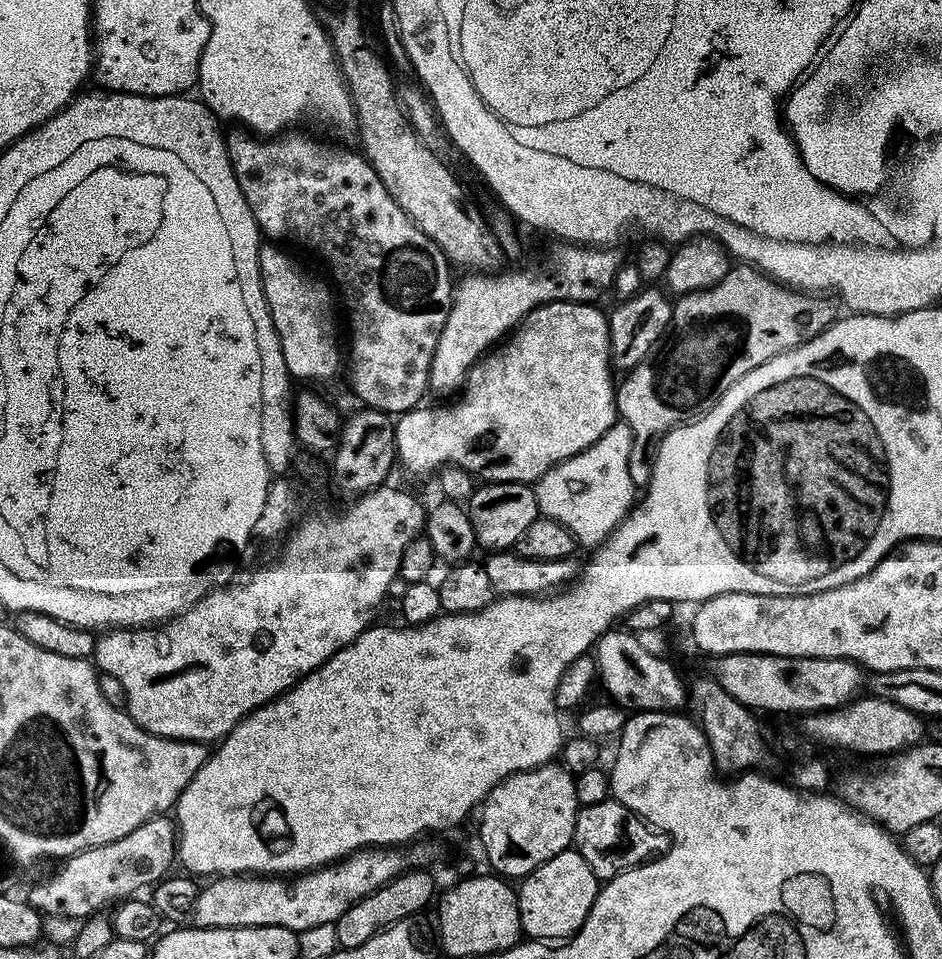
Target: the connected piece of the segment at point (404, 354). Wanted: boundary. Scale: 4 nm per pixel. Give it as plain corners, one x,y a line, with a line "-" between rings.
236,130
240,132
227,133
226,147
228,150
228,161
232,163
234,174
238,178
238,186
246,198
246,202
252,211
252,217
256,219
256,227
260,229
265,237
276,242
293,240
312,252
317,252
326,263
332,267
332,276
336,279
335,287
338,296
344,299
348,307
348,324
352,327
352,361
347,361
346,376
352,379
352,392
361,401
361,405
369,408
377,408
379,412
389,414
403,414
412,411
421,403
424,392
429,391
428,371
434,358
434,350
438,346
438,338
442,334
442,326
446,326
446,318
450,314
452,305
452,293
454,291
454,276
448,273
450,261
443,250
432,241
426,233
404,212
402,206
390,196
386,186
382,184
382,178
372,169
370,161
359,151
351,152
348,148
335,148
332,144
323,144
312,136
307,136
300,130
288,130
283,134
277,134
271,138
261,138
247,130

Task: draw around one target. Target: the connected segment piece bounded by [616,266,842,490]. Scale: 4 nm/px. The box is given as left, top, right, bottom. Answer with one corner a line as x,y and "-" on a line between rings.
734,266
726,274
726,278
722,278
722,282
706,290
683,293
679,300
673,303
668,328
640,364
629,371
623,377
625,380
621,384
619,381
616,388
619,419
630,426
633,435
630,478
633,485
640,490
647,489
652,477
654,456
650,448
648,452
648,440
655,441
681,424
703,416
709,408
716,405
726,389
738,382
738,378
750,374
750,370
762,366
762,362
770,362
770,358
813,340
842,315
841,301
835,295
813,294
789,288
755,266

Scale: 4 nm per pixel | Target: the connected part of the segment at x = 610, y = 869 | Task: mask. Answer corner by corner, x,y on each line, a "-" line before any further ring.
609,798
597,804
585,804
576,814
572,842
574,850
586,860
600,882
613,880
623,872
638,868
649,859
647,848
658,832
643,816
637,816
619,799

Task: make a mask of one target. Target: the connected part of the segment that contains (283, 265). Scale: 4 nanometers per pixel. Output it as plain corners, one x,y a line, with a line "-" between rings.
276,242
261,243
260,277
262,294
282,346
282,358
286,358
288,374
296,382
332,380
342,372
336,316
332,313
333,289
328,289
318,277
311,276
290,253
280,248
283,247

